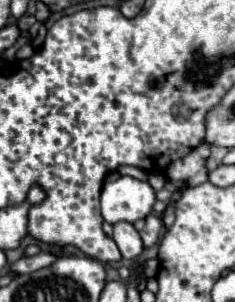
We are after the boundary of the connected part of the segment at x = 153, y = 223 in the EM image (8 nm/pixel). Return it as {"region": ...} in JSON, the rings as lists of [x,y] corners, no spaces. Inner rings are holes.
{"region":[[[150,214],[150,216],[146,218],[146,226],[144,226],[144,230],[140,232],[142,242],[144,242],[144,248],[152,248],[152,246],[158,242],[160,228],[162,228],[162,220],[160,220],[156,214]]]}

